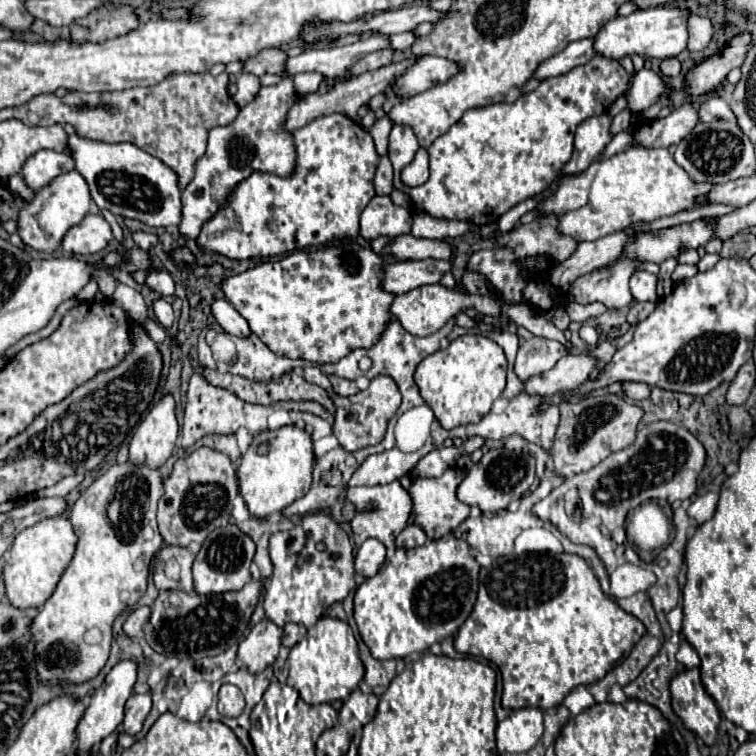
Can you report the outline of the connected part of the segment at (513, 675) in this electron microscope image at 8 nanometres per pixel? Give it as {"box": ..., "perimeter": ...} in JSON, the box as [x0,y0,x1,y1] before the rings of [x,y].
{"box":[455,554,645,710],"perimeter":[[[509,554],[509,556],[499,556],[489,568],[481,568],[479,574],[479,594],[477,594],[477,602],[475,608],[471,612],[471,616],[465,620],[465,624],[459,628],[459,634],[455,638],[455,650],[461,654],[471,654],[471,656],[483,656],[485,660],[497,664],[497,668],[503,674],[503,692],[501,705],[505,709],[517,710],[523,706],[531,706],[531,708],[539,708],[539,710],[547,710],[547,708],[555,708],[563,702],[563,698],[579,684],[593,684],[597,680],[601,680],[631,648],[633,644],[645,634],[645,626],[629,612],[625,612],[615,600],[607,598],[593,574],[593,570],[587,566],[587,562],[581,556],[575,554]]]}

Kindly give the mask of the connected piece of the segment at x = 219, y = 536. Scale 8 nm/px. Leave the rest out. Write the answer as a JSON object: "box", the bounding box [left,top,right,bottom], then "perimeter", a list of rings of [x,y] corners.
{"box":[193,524,255,594],"perimeter":[[[235,524],[215,528],[201,544],[199,554],[193,562],[193,584],[197,594],[221,594],[229,590],[241,590],[251,580],[251,560],[255,556],[253,540],[243,534]]]}

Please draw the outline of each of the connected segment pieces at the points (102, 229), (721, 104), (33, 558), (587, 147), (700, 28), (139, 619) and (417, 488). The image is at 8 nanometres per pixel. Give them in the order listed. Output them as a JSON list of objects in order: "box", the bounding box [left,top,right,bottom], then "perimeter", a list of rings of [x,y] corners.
[{"box":[61,214,113,256],"perimeter":[[[87,214],[83,222],[73,226],[65,234],[61,248],[69,254],[89,256],[89,254],[101,252],[109,244],[111,236],[113,236],[111,228],[101,214]]]},{"box":[699,96,735,122],"perimeter":[[[717,96],[711,98],[711,100],[707,100],[707,102],[701,106],[699,116],[701,116],[701,122],[713,122],[713,120],[735,120],[735,116],[733,116],[733,112],[731,112],[727,100],[717,98]]]},{"box":[3,516,77,608],"perimeter":[[[67,516],[45,518],[31,528],[25,528],[17,534],[13,546],[7,552],[5,568],[3,568],[3,582],[7,588],[9,602],[19,608],[41,608],[53,594],[57,582],[61,580],[65,568],[69,566],[75,554],[77,536]]]},{"box":[561,112,613,174],"perimeter":[[[607,112],[601,116],[591,116],[589,120],[583,120],[575,132],[573,156],[561,172],[569,172],[569,174],[583,172],[611,142],[613,134],[609,132],[609,126],[611,126],[611,116]]]},{"box":[689,16,713,52],"perimeter":[[[691,16],[689,18],[689,52],[699,52],[703,50],[713,36],[713,26],[709,18],[703,16]]]},{"box":[123,606,151,636],"perimeter":[[[141,606],[135,612],[131,612],[129,618],[127,618],[127,622],[125,622],[125,626],[123,626],[125,634],[127,636],[137,636],[143,630],[145,620],[149,620],[149,612],[151,612],[149,606]]]},{"box":[409,466,469,540],"perimeter":[[[453,466],[449,468],[443,476],[439,478],[415,478],[409,494],[413,500],[413,514],[415,514],[415,524],[429,536],[429,540],[439,540],[443,538],[447,532],[455,530],[467,516],[469,516],[469,506],[459,502],[455,496],[457,486],[461,484],[461,480],[465,478],[465,470]]]}]

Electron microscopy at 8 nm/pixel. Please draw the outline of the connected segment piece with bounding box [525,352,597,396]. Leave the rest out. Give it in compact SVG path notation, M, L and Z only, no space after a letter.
M567 354L549 372L533 376L525 382L525 392L535 396L551 396L563 390L575 390L597 368L597 360L591 354Z

